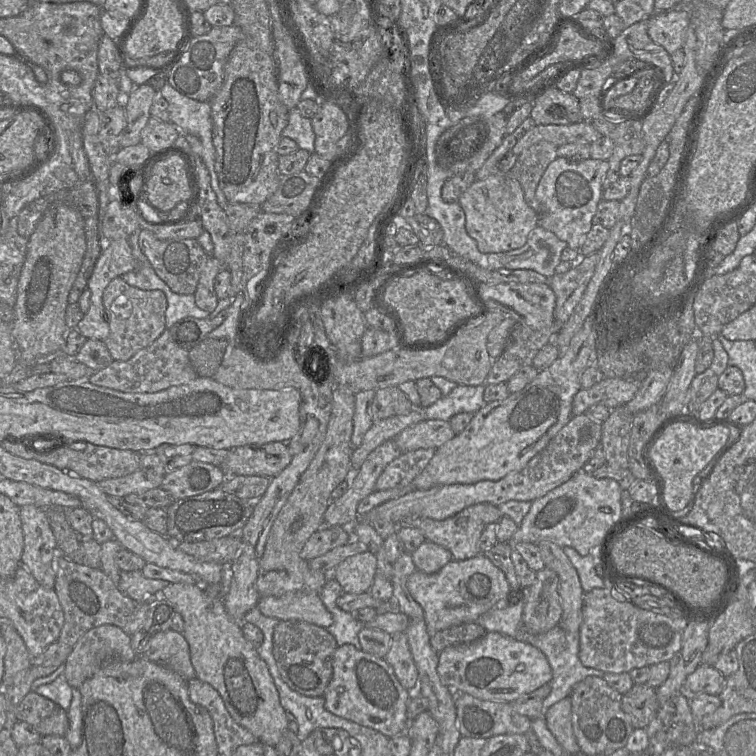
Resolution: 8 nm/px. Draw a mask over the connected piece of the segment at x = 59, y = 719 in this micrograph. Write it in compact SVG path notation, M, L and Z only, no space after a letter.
M30 691L16 709L18 721L29 723L42 736L65 736L69 729L67 711L52 700Z

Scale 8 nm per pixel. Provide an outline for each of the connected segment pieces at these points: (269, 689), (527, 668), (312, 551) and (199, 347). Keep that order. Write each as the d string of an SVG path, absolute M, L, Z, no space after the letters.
M169 583L161 592L175 612L184 620L183 635L190 648L192 665L196 677L212 685L222 697L226 709L239 725L249 730L259 742L275 747L288 729L286 711L280 704L278 690L268 665L259 656L257 647L248 641L242 631L242 623L234 621L227 613L222 598L211 596L202 584Z
M495 631L469 644L455 644L439 653L438 674L455 693L511 703L524 694L550 683L553 672L545 654L535 646Z
M322 526L306 541L300 552L300 557L310 561L338 546L347 544L352 539L353 537L346 527Z
M205 338L189 351L192 367L199 377L213 377L222 363L228 342Z

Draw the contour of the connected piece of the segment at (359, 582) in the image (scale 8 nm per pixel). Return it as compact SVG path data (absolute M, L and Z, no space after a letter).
M370 551L350 556L332 571L344 593L369 592L377 574L377 559Z

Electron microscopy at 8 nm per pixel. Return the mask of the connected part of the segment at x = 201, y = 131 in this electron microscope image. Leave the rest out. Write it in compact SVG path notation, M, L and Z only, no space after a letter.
M166 83L159 94L169 103L169 120L175 124L181 134L172 145L175 148L183 148L190 154L196 154L201 157L205 166L207 167L210 178L211 187L216 196L217 191L220 191L218 175L215 171L215 158L216 150L213 144L213 123L212 123L212 110L209 101L198 101L185 96L177 91L169 83Z

